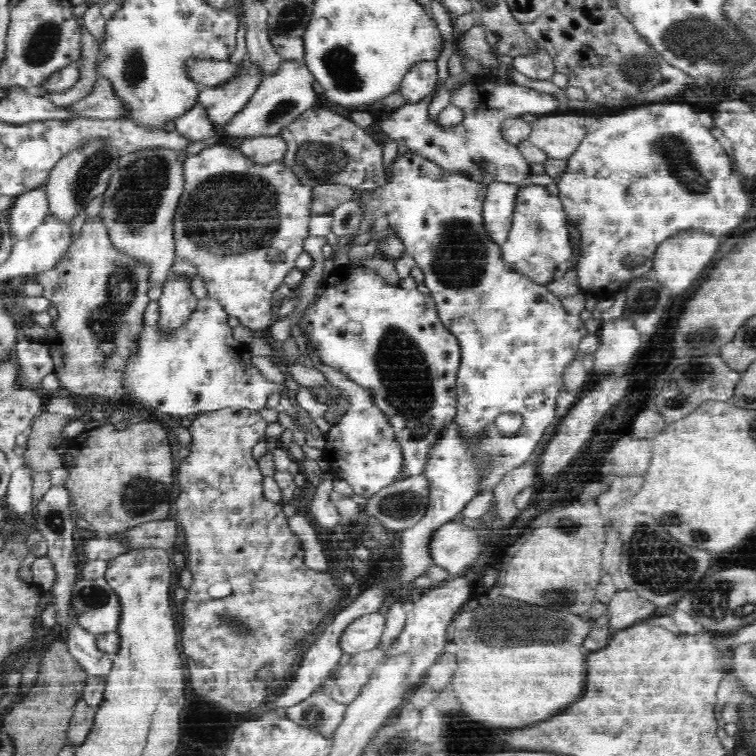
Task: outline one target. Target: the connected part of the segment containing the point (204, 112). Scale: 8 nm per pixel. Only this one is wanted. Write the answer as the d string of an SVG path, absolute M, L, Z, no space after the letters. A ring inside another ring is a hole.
M196 101L191 104L191 107L185 108L185 111L175 116L173 122L176 129L180 129L180 132L186 133L190 137L189 142L204 140L204 138L219 133L208 116L208 109L200 101Z

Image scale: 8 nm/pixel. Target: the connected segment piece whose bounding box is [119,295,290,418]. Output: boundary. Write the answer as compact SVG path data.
M210 295L200 298L188 320L170 327L161 323L161 307L158 300L149 300L144 308L137 335L133 340L133 349L125 358L124 370L121 370L119 384L124 396L140 402L147 409L160 410L170 416L193 418L204 412L220 410L224 407L244 407L260 411L264 408L270 394L280 394L284 402L290 392L286 382L270 382L260 370L252 364L254 355L247 344L234 338L232 326L228 324L229 315L216 297Z

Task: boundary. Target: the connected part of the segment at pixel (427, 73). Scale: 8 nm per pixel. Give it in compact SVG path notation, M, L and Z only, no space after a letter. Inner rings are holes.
M436 61L419 62L401 78L397 90L406 103L415 103L432 92L438 80Z

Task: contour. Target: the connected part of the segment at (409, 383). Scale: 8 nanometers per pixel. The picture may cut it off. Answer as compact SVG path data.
M353 265L331 272L331 275L331 279L325 281L325 290L319 300L299 322L300 328L308 327L312 331L324 363L336 367L349 380L369 388L378 407L388 415L403 457L393 482L422 474L432 460L436 444L457 415L456 384L462 362L460 339L444 325L432 294L405 289L400 284L388 284L375 272Z

